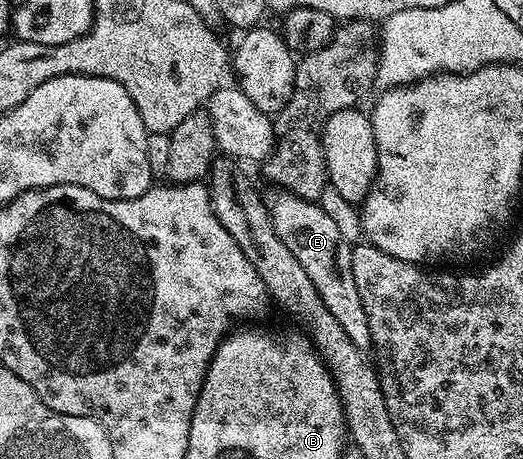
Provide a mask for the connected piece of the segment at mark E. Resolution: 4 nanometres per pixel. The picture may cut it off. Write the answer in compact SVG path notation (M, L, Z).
M278 191L275 194L275 197L268 201L268 210L272 227L276 229L276 235L280 235L280 243L284 243L284 247L288 247L288 251L292 251L292 255L296 255L296 259L300 263L300 267L304 267L308 279L312 279L312 287L316 287L320 299L324 299L324 307L328 307L328 311L332 311L332 315L339 321L340 327L344 327L348 339L352 339L352 343L363 351L369 350L371 344L368 315L364 311L364 303L361 301L360 291L356 287L356 275L352 275L351 242L346 242L346 237L342 234L337 219L328 210L321 209L318 201L306 201L294 193L285 191Z

